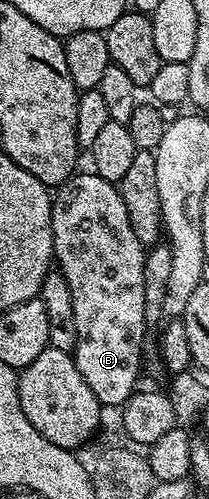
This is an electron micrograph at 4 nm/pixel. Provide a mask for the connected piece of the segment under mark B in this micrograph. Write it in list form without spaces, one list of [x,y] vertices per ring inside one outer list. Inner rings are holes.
[[[93,172],[82,173],[57,187],[50,203],[53,261],[72,292],[78,337],[72,351],[76,368],[102,407],[120,408],[139,385],[138,373],[144,367],[146,250],[132,233],[128,208],[124,208],[117,185]]]

